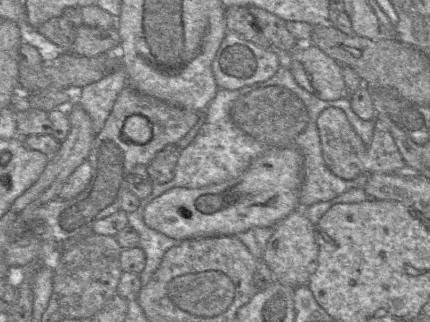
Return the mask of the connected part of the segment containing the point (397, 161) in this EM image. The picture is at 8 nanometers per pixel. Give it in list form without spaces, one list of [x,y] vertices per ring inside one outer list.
[[[330,107],[321,112],[317,127],[322,153],[326,165],[333,174],[345,180],[352,180],[360,174],[394,173],[406,169],[407,165],[385,124],[380,120],[374,120],[374,122],[372,141],[367,146],[357,135],[343,110]]]

